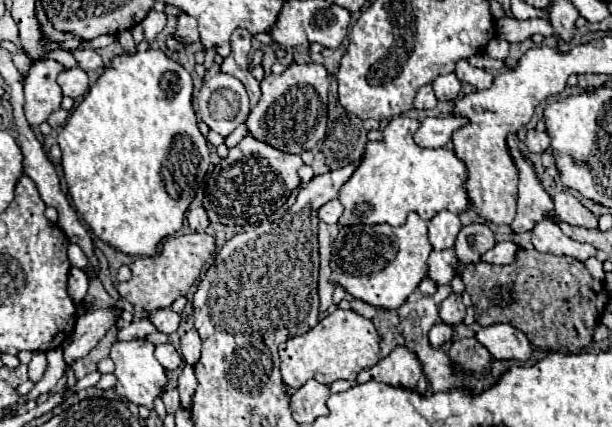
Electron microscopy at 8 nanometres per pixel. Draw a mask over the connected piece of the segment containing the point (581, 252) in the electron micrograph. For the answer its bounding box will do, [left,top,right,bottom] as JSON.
[532,220,596,262]

